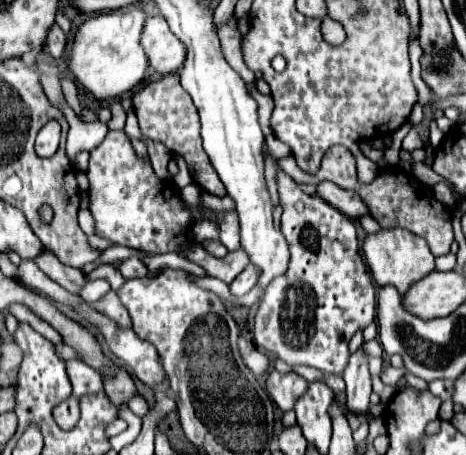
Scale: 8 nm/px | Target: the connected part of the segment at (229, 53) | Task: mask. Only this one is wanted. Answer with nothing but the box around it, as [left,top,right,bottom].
[218,20,254,82]

